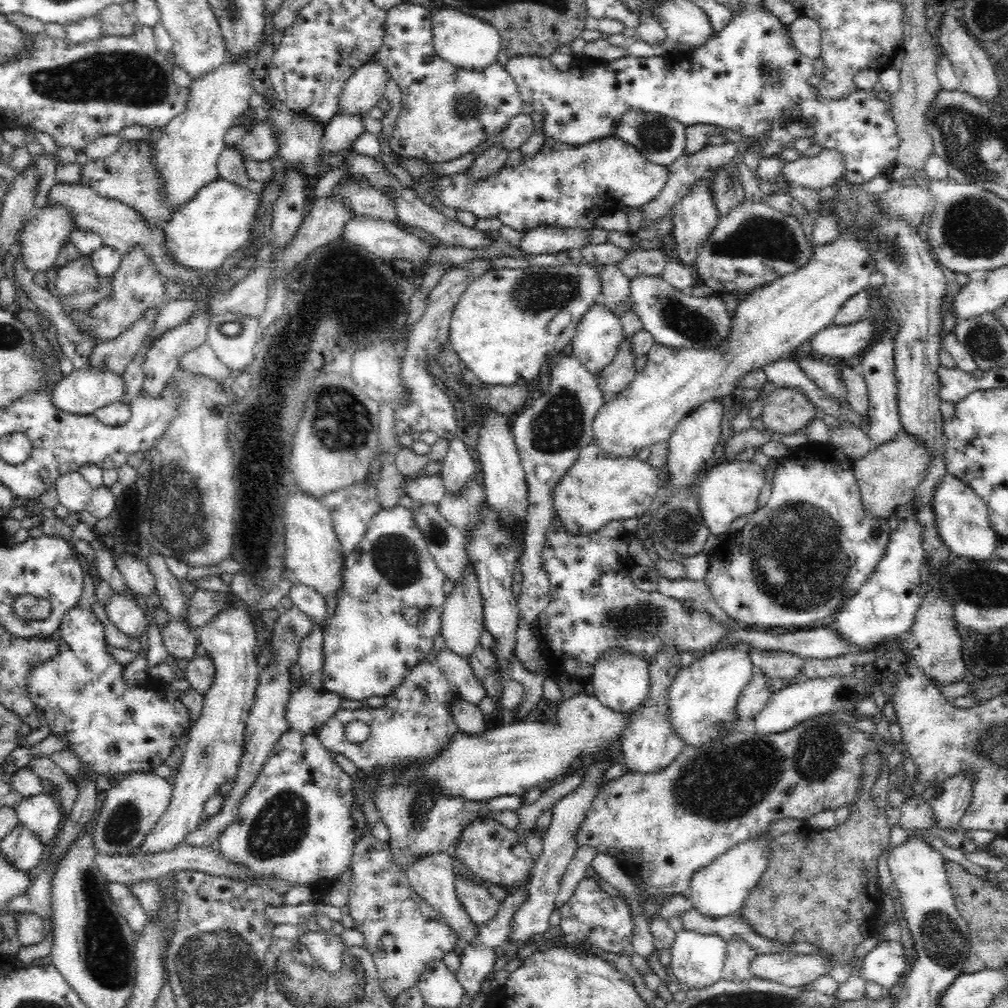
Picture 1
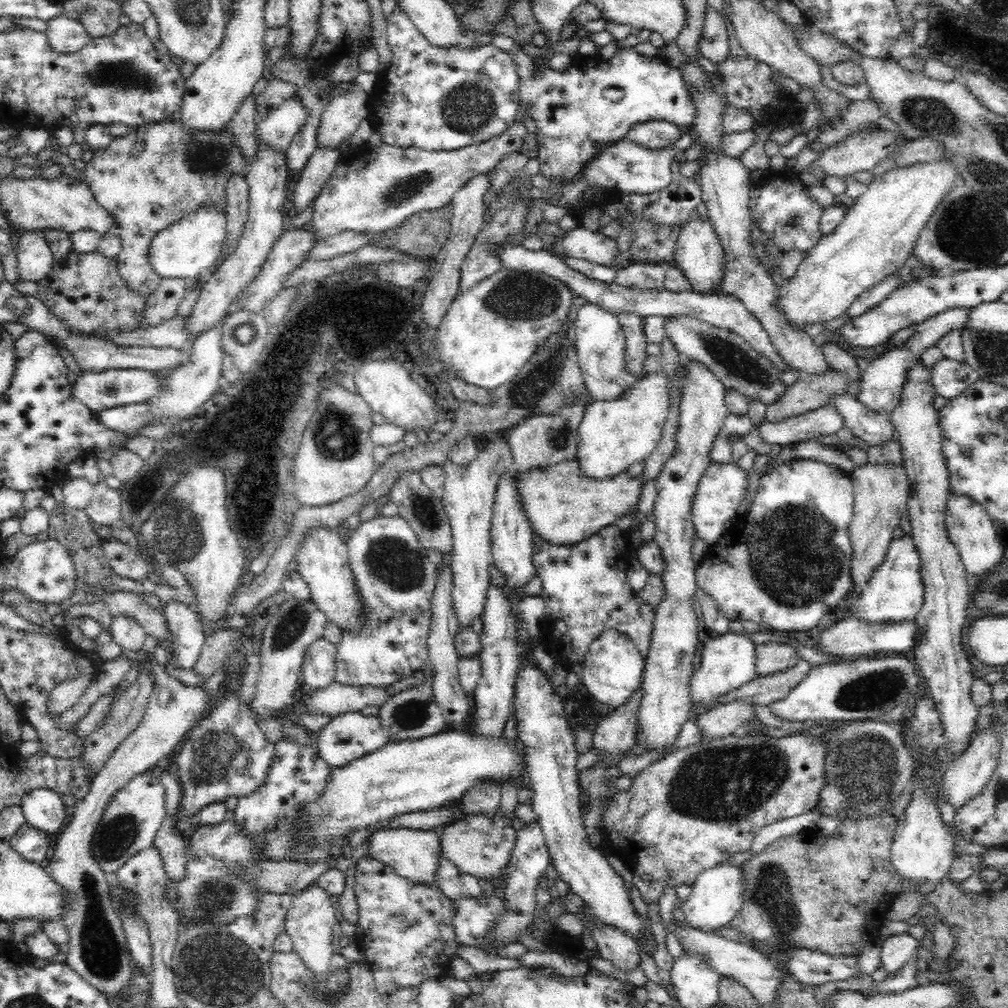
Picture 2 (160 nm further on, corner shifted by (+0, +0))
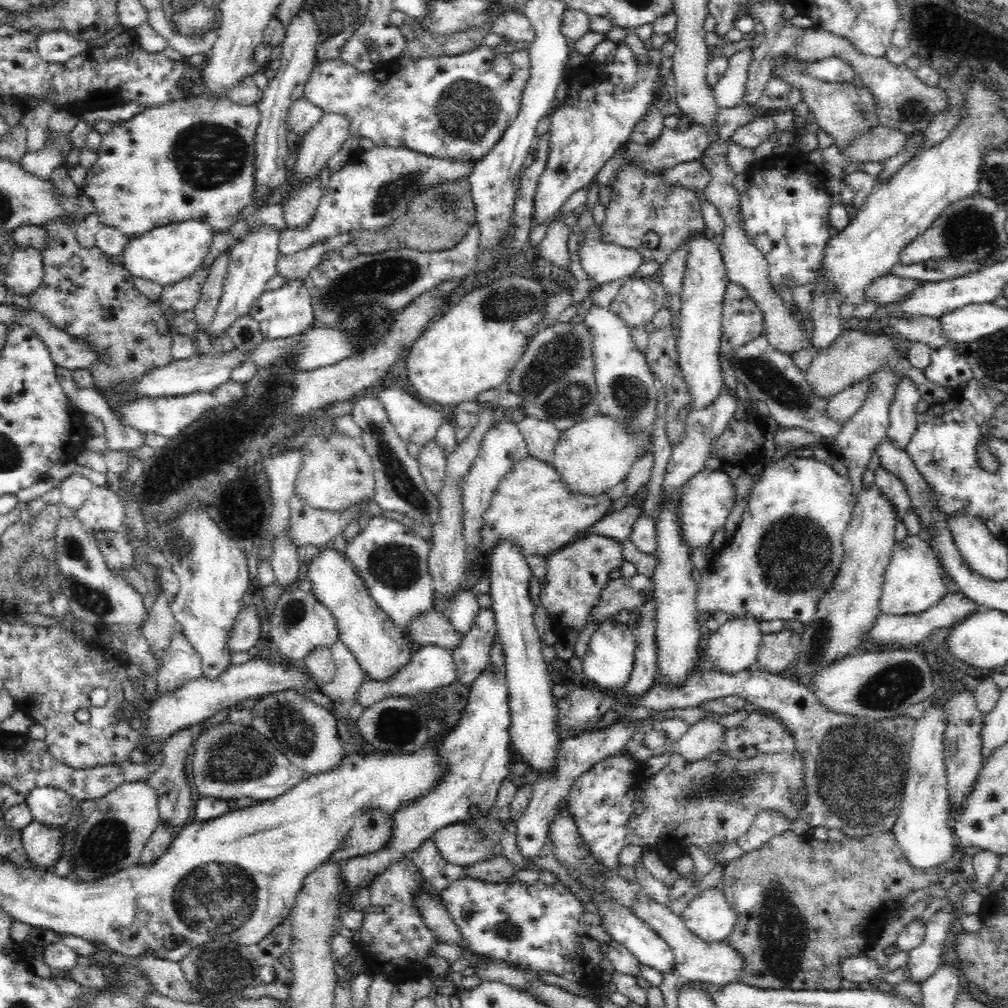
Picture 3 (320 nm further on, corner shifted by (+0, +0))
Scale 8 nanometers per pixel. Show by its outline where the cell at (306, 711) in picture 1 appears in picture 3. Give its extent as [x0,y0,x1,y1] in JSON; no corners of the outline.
[354,645,456,709]

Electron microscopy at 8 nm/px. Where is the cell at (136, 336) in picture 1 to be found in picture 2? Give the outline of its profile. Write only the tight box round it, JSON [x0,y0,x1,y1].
[138,278,189,329]

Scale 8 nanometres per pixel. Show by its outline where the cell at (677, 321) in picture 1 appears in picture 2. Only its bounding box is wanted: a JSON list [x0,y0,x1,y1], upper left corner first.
[664,314,787,405]

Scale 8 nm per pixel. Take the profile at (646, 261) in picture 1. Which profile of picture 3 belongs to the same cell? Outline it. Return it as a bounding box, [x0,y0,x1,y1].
[608,275,664,330]

